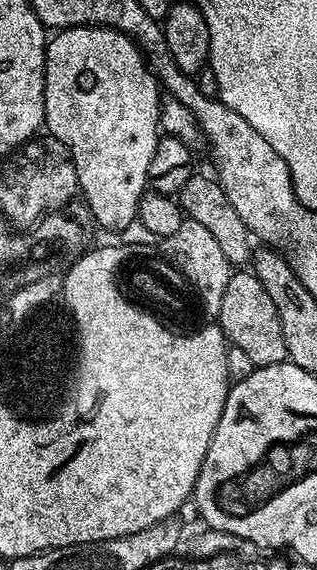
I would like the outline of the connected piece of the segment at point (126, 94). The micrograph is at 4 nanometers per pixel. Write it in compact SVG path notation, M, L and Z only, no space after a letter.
M70 26L68 30L60 30L50 35L47 51L45 52L45 130L48 135L61 144L69 152L73 164L77 168L77 180L79 181L79 194L87 201L87 206L95 216L96 222L103 230L127 230L132 225L136 225L139 216L139 202L148 189L149 183L147 173L149 172L149 160L153 160L153 152L157 152L157 144L161 137L159 128L159 112L161 109L161 87L159 79L148 66L143 51L128 34L122 34L119 30L114 30L108 26Z

